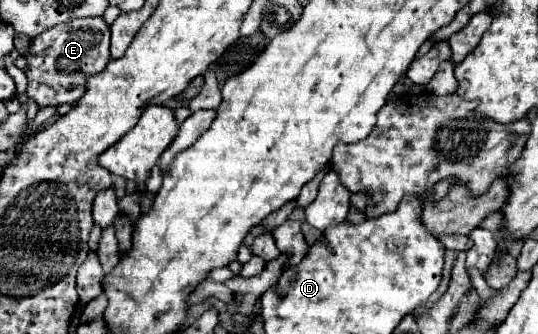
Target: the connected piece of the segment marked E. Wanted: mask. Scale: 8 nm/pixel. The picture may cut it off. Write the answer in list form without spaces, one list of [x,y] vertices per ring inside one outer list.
[[[81,18],[73,22],[59,24],[41,36],[37,36],[31,46],[31,54],[27,58],[29,70],[29,88],[27,96],[31,96],[39,106],[59,106],[59,104],[73,104],[85,94],[87,76],[99,74],[109,58],[109,38],[111,28],[109,24],[99,18]]]

